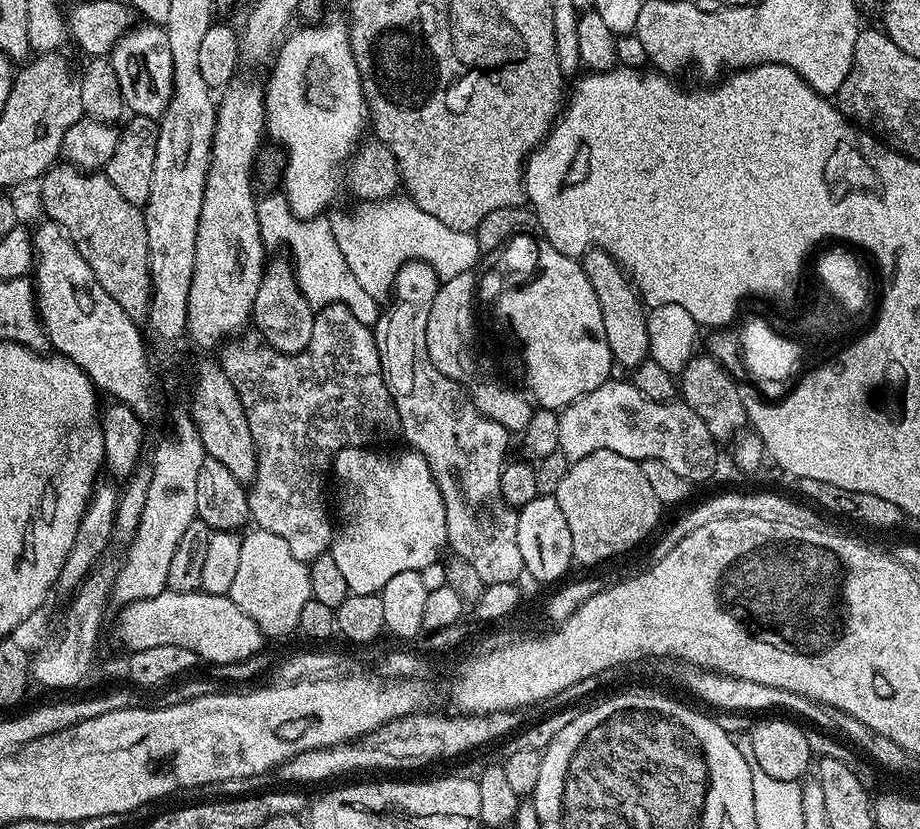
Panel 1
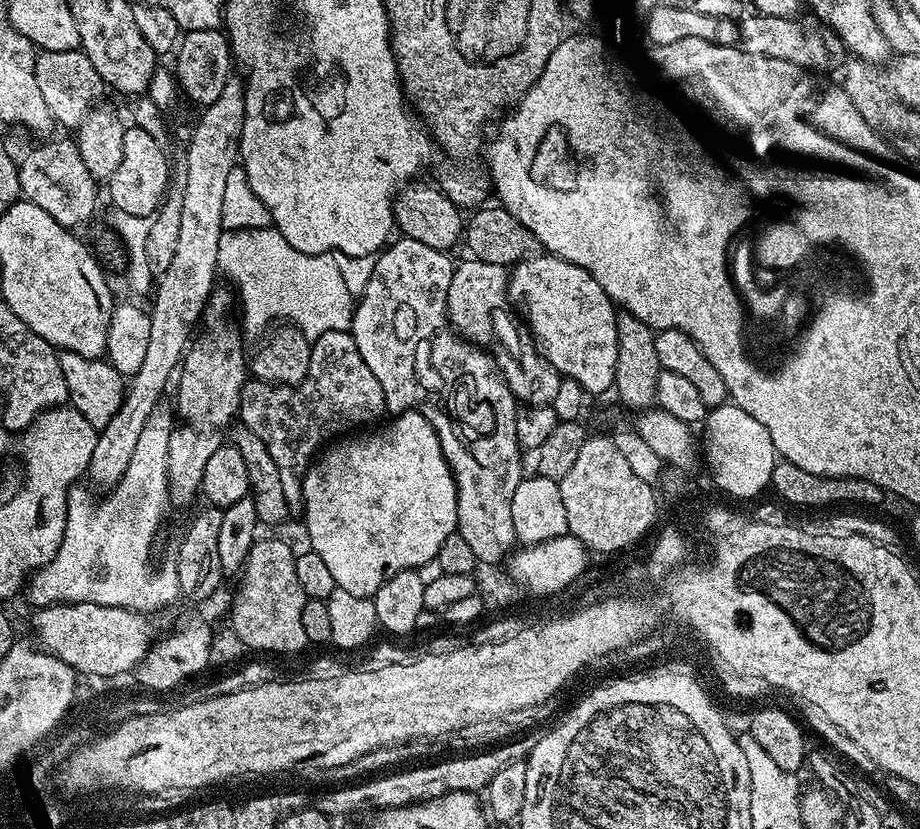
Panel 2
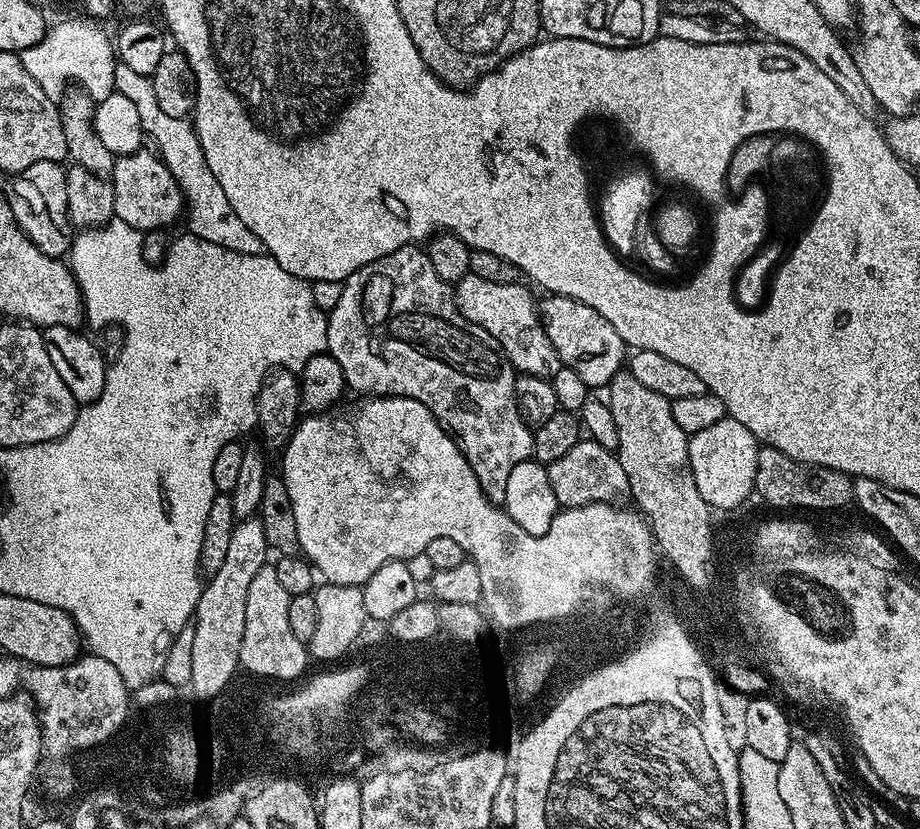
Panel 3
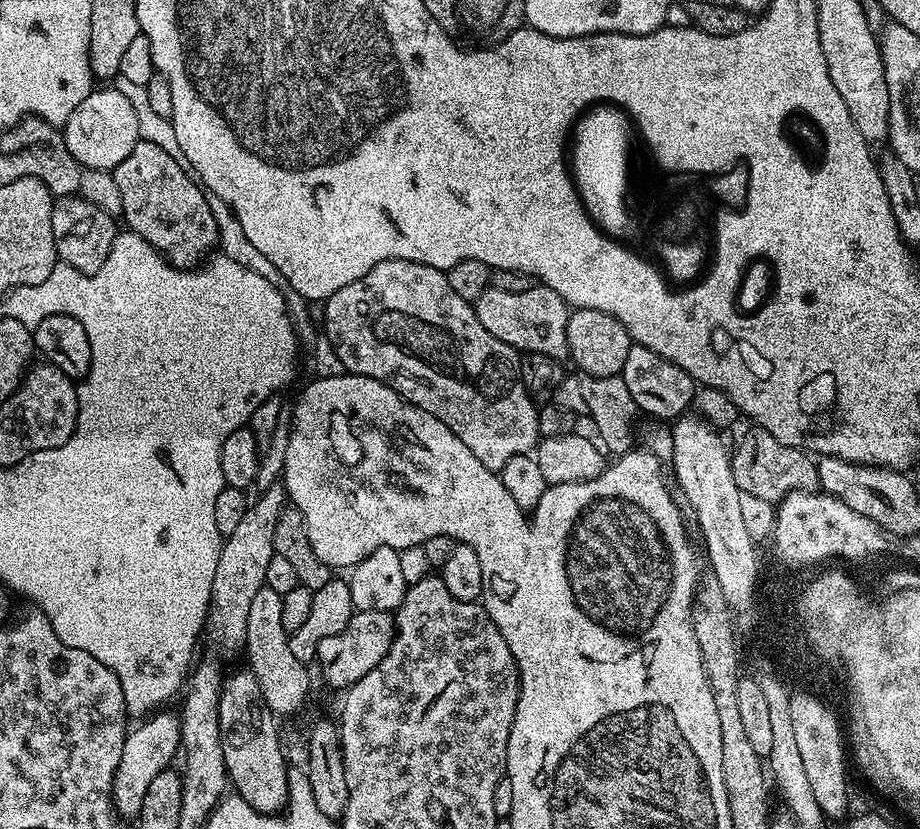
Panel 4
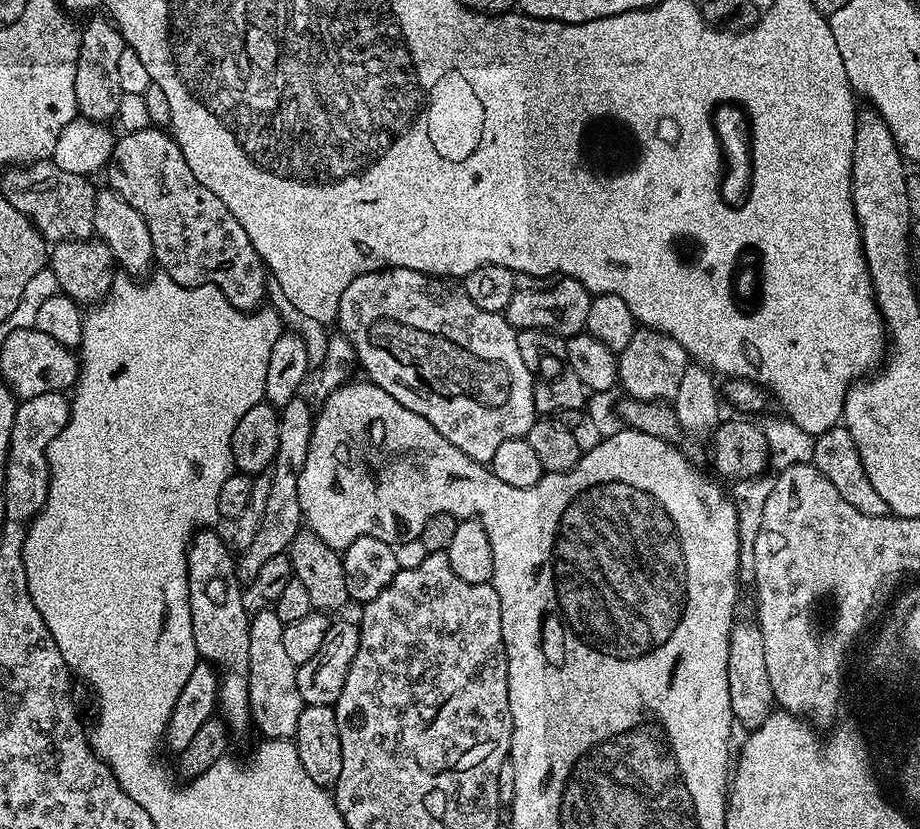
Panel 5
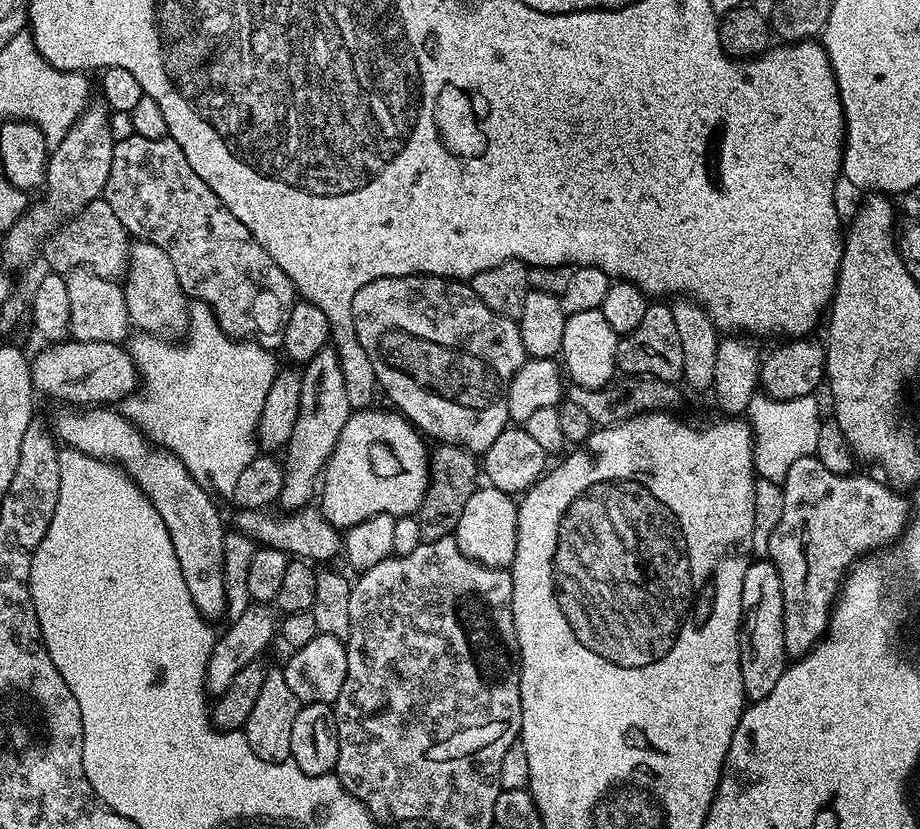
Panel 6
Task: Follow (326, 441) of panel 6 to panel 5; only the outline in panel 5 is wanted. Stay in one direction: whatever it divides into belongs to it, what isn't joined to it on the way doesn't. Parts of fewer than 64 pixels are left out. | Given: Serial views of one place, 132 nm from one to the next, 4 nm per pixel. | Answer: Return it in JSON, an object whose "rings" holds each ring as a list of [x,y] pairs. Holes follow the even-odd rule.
{"rings":[[[297,398],[286,402],[286,406],[279,409],[278,422],[278,454],[271,466],[272,481],[270,495],[266,502],[266,511],[262,517],[262,526],[258,526],[258,534],[254,534],[254,542],[246,546],[239,553],[236,561],[236,575],[244,582],[255,582],[258,570],[267,560],[274,558],[274,554],[287,552],[290,542],[300,533],[304,524],[302,506],[298,502],[298,474],[302,474],[302,466],[306,466],[306,450],[310,450],[310,434],[314,408]]]}

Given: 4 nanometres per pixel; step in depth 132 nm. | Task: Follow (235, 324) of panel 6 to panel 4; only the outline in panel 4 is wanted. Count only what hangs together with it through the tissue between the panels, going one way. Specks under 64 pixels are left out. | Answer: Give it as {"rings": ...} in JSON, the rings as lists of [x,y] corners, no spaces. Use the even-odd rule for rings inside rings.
{"rings":[[[139,139],[130,154],[114,169],[114,175],[119,193],[122,194],[122,220],[128,223],[125,224],[127,231],[138,234],[143,240],[150,242],[150,246],[157,248],[169,264],[191,270],[217,247],[214,214],[211,213],[210,204],[207,202],[205,189],[193,179],[189,169],[181,161],[166,154],[161,146]]]}

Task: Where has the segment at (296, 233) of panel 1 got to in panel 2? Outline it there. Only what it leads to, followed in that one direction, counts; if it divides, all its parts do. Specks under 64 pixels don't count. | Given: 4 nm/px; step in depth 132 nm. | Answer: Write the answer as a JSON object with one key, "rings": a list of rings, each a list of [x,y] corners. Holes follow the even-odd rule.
{"rings":[[[275,227],[224,230],[218,242],[216,267],[240,295],[239,323],[245,337],[267,333],[271,320],[293,320],[305,338],[351,329],[354,298],[342,282],[337,261],[328,254],[307,256],[294,250]]]}

